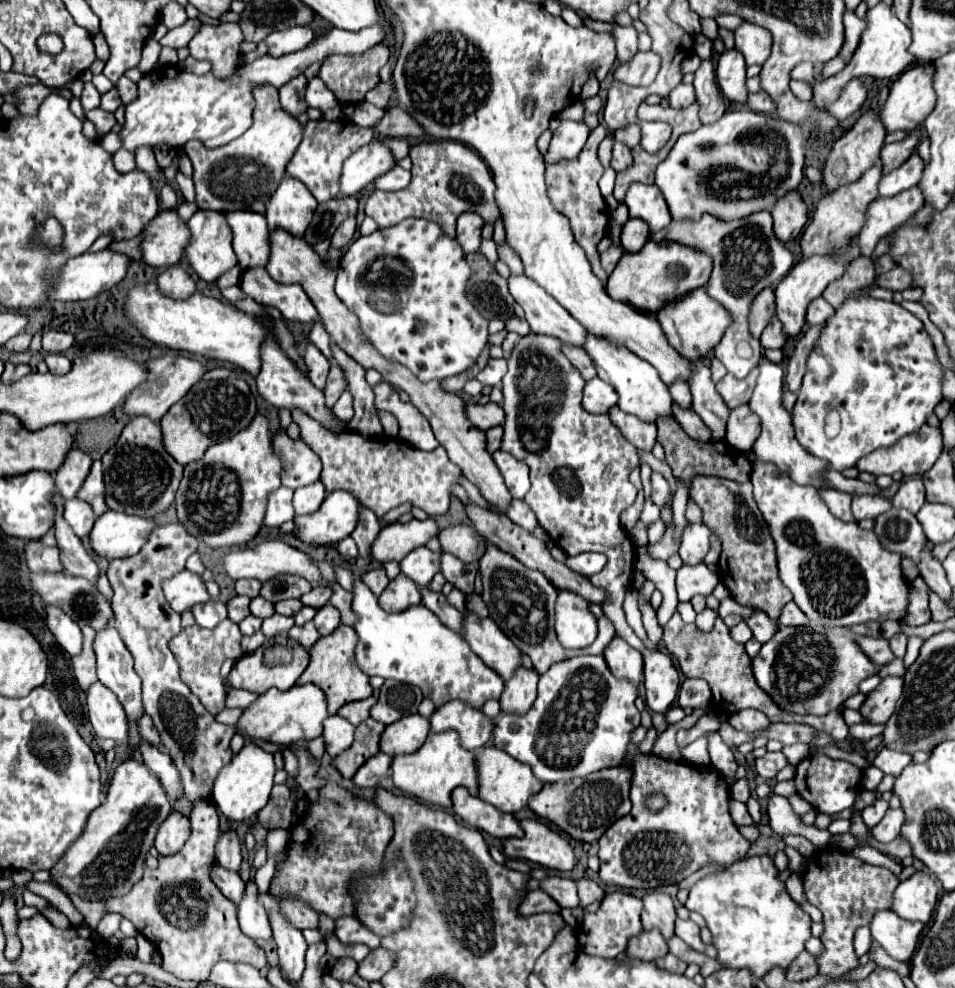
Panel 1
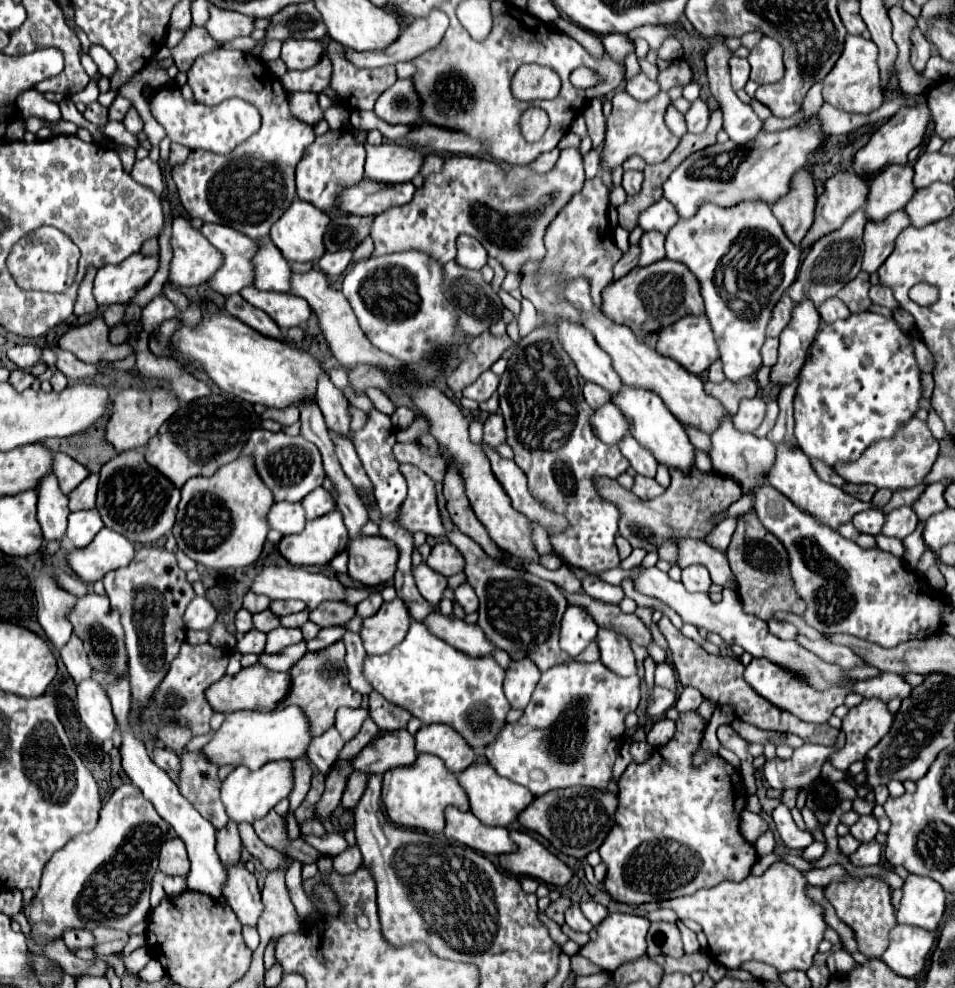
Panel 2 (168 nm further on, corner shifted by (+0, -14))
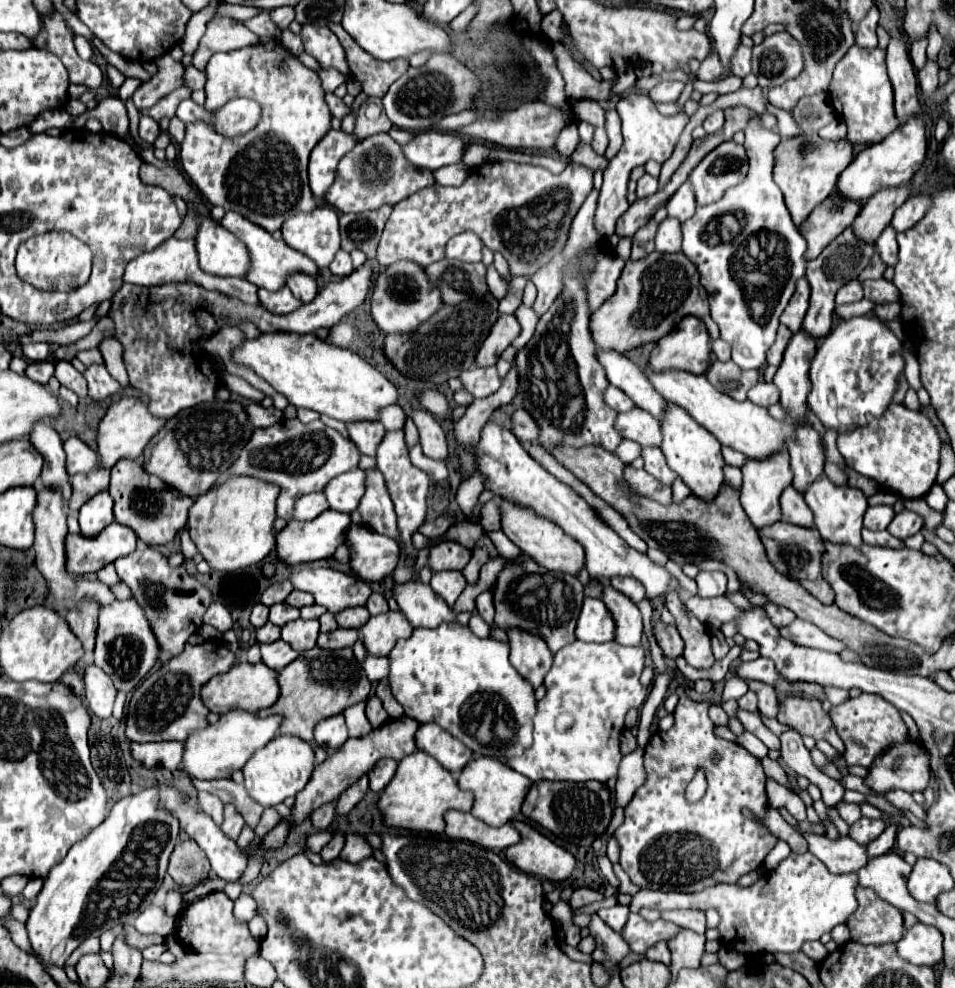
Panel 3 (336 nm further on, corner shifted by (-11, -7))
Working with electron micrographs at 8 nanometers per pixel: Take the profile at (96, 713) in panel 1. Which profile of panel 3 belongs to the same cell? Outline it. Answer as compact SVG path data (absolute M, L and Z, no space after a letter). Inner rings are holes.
M88 665L84 669L84 693L88 699L88 707L96 717L108 719L112 715L116 687L100 667Z

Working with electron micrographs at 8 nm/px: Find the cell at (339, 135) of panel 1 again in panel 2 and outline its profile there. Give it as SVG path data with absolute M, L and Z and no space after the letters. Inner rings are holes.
M329 130L305 150L301 162L297 164L295 174L297 196L305 202L311 202L319 210L327 212L337 204L337 198L345 188L357 184L363 178L363 164L365 164L365 146L361 146L347 130Z

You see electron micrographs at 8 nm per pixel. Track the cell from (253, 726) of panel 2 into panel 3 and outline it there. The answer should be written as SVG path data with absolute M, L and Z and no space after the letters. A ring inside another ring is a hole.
M248 711L224 713L220 715L218 723L190 733L190 737L184 743L180 767L196 779L230 779L236 769L244 767L244 763L254 755L254 751L262 749L268 741L272 741L278 735L280 721L282 719L278 715L260 719Z

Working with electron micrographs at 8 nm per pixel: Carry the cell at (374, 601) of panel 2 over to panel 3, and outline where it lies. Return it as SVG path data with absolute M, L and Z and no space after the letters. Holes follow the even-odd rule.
M372 593L368 603L366 603L366 609L372 613L372 615L380 615L380 613L386 613L388 611L388 603L384 599L384 595L380 593Z

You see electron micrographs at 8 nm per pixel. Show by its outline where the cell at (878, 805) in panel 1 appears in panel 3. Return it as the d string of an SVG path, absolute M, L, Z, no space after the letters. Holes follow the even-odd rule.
M860 817L860 821L856 821L854 825L850 825L850 839L854 839L860 845L868 845L870 841L874 841L882 831L884 831L886 823L882 819L868 819L868 817Z

